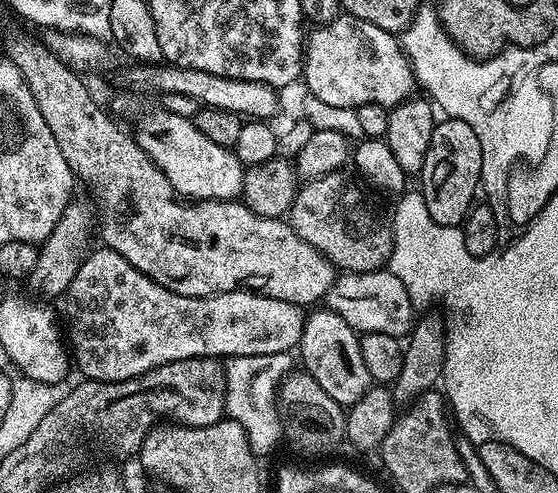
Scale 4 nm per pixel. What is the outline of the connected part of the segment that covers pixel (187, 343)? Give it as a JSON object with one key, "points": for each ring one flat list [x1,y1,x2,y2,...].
{"points":[[105,247,95,248,86,256,84,263,80,267,80,271,76,271,76,279,72,279,72,283,66,288,64,294,64,302,65,301,66,317,70,320,70,341,68,337,68,345,70,349,71,347,74,348,74,351,72,350,72,361,78,373,80,373,83,378,91,381,123,381,124,379,132,379,133,377,144,375,164,363,172,363,180,359,192,359,193,357,229,359,231,357,243,357,244,355,290,353,291,350,297,346,300,335,304,329,304,323,306,322,303,306,293,305,284,299,265,297,263,293,256,293,249,289,237,289,231,293,221,293,215,297,176,295,176,291,168,291,168,287,164,287,160,283,148,279,148,275,136,271,136,267,132,267,132,263,128,263,128,259,124,259,124,255,120,255,116,251]]}

